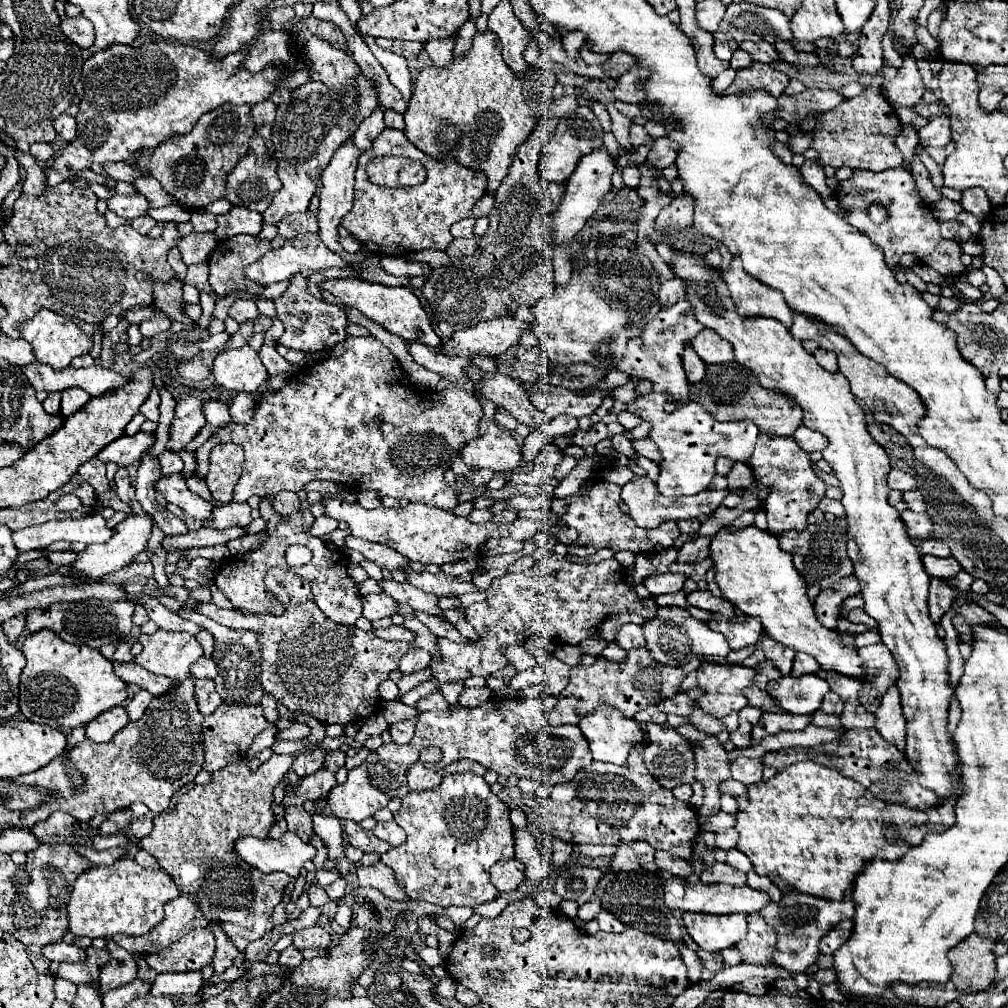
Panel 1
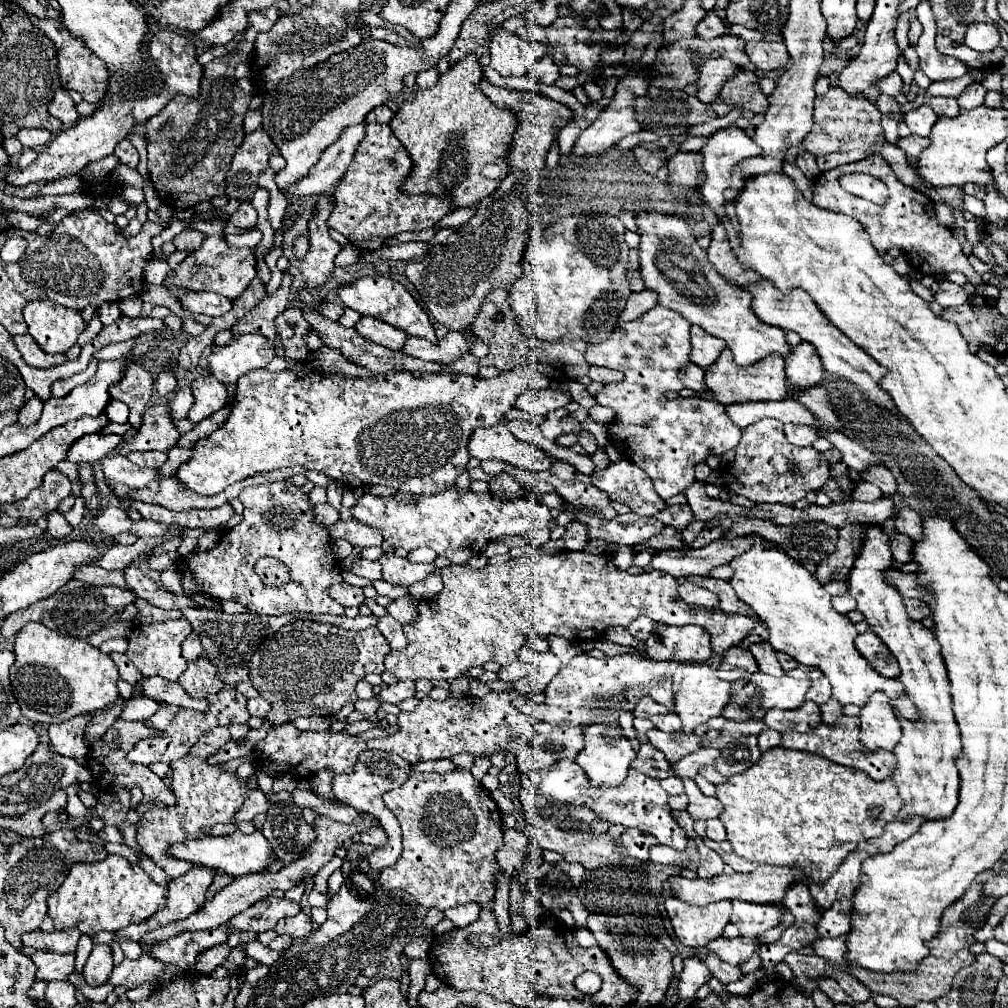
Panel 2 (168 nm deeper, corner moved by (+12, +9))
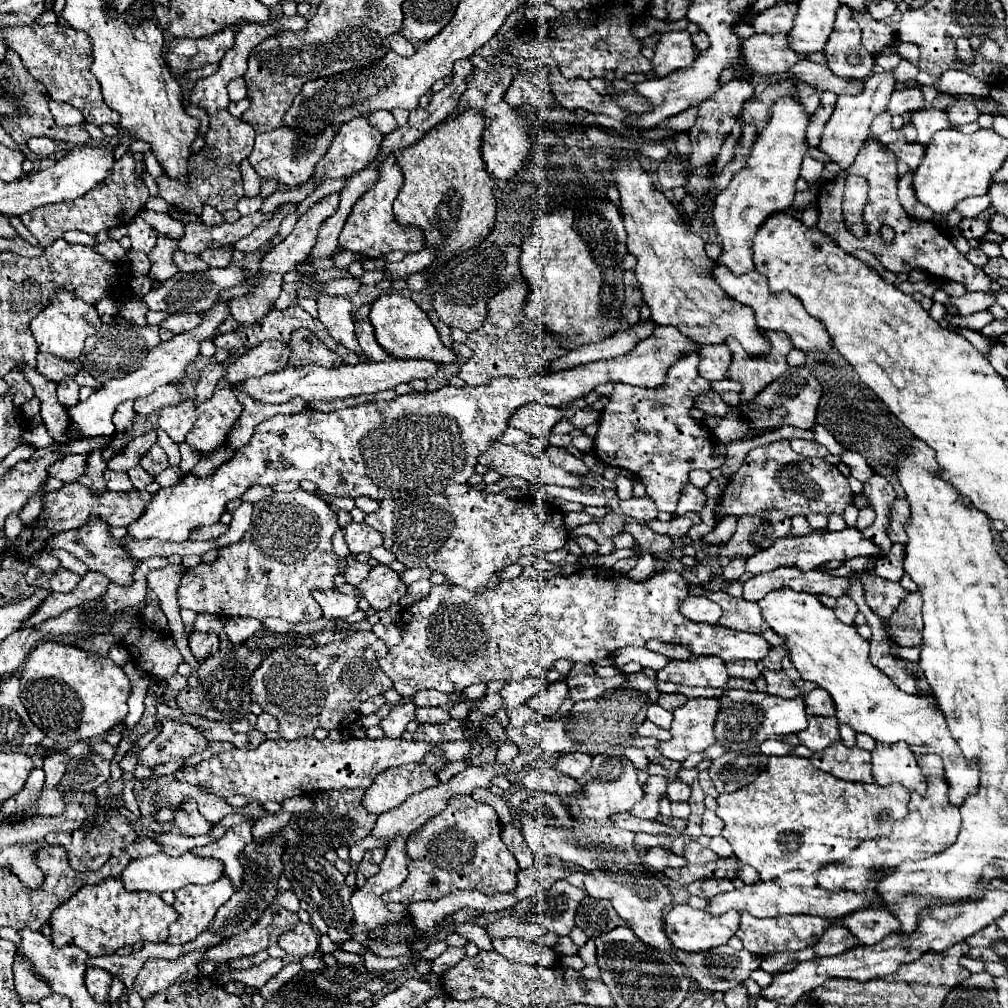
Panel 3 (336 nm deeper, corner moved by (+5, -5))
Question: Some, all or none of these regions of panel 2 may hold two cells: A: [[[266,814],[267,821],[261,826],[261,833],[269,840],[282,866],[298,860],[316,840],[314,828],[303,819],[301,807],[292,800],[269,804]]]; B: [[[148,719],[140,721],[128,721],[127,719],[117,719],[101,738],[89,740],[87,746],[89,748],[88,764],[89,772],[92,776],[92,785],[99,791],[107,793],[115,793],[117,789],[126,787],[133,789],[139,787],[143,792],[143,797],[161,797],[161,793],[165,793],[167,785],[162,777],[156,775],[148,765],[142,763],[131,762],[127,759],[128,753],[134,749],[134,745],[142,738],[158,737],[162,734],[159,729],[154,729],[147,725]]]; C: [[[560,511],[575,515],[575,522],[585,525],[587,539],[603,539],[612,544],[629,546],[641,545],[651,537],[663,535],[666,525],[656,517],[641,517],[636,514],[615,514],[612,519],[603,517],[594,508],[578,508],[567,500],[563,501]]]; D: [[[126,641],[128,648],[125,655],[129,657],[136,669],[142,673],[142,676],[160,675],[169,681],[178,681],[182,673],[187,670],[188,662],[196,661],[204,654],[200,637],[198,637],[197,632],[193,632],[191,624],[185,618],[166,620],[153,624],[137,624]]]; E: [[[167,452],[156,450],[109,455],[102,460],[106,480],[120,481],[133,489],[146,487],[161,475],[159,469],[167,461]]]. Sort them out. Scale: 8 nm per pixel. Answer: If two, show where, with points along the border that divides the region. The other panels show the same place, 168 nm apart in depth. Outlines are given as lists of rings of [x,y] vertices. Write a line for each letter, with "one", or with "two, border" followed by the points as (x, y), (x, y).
A: one
B: one
C: one
D: two, border (192, 632), (181, 644), (181, 655), (188, 661)
E: two, border (126, 455), (130, 461), (137, 465), (154, 467), (158, 470)

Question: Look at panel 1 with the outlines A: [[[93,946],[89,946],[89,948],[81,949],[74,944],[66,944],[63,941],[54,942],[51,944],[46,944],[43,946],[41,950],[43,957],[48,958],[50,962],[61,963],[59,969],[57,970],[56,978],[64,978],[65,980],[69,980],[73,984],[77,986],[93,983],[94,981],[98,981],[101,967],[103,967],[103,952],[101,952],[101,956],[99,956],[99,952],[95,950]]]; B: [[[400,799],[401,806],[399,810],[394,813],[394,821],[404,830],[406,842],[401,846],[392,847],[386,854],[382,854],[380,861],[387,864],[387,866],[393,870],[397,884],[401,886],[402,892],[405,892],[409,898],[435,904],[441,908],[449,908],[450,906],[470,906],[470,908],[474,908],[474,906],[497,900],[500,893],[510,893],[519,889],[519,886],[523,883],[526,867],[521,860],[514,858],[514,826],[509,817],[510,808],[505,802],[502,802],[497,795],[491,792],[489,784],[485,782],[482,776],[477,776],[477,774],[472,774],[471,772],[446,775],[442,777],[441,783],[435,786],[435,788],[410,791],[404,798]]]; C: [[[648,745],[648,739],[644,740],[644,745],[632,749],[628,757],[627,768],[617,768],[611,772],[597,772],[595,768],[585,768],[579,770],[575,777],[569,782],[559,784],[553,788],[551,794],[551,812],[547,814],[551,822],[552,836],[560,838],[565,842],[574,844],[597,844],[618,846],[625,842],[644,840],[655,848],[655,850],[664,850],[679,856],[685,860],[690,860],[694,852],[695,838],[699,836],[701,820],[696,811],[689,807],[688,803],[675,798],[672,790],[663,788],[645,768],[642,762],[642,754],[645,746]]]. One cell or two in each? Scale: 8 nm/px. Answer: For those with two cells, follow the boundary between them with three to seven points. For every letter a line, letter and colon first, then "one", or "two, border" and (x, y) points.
A: two, border (86, 950), (82, 961), (65, 961), (61, 963)
B: two, border (513, 858), (501, 859), (489, 869), (490, 881), (500, 892)
C: one

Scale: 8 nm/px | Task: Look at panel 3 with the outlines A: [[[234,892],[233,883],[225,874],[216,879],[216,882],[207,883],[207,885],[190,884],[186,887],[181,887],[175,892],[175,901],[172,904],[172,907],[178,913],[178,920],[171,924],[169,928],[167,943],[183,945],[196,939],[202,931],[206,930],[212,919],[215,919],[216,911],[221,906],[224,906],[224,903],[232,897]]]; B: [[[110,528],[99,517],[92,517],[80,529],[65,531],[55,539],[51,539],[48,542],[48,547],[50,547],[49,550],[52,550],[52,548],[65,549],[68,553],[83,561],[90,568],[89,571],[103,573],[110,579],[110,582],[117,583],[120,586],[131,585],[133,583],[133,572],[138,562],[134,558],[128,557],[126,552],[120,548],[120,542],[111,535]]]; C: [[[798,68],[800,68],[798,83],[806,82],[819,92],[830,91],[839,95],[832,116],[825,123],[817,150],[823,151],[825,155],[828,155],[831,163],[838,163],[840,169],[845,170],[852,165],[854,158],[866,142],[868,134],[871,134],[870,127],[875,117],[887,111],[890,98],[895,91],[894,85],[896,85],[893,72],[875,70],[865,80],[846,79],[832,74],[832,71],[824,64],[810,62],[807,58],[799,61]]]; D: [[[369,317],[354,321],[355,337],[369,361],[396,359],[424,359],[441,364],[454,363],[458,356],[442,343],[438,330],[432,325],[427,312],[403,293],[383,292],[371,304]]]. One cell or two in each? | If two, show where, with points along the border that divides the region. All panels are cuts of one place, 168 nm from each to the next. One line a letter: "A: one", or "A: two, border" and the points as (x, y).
A: one
B: one
C: two, border (864, 80), (863, 88), (858, 93), (839, 95)
D: two, border (369, 317), (373, 336), (379, 345), (391, 356)

